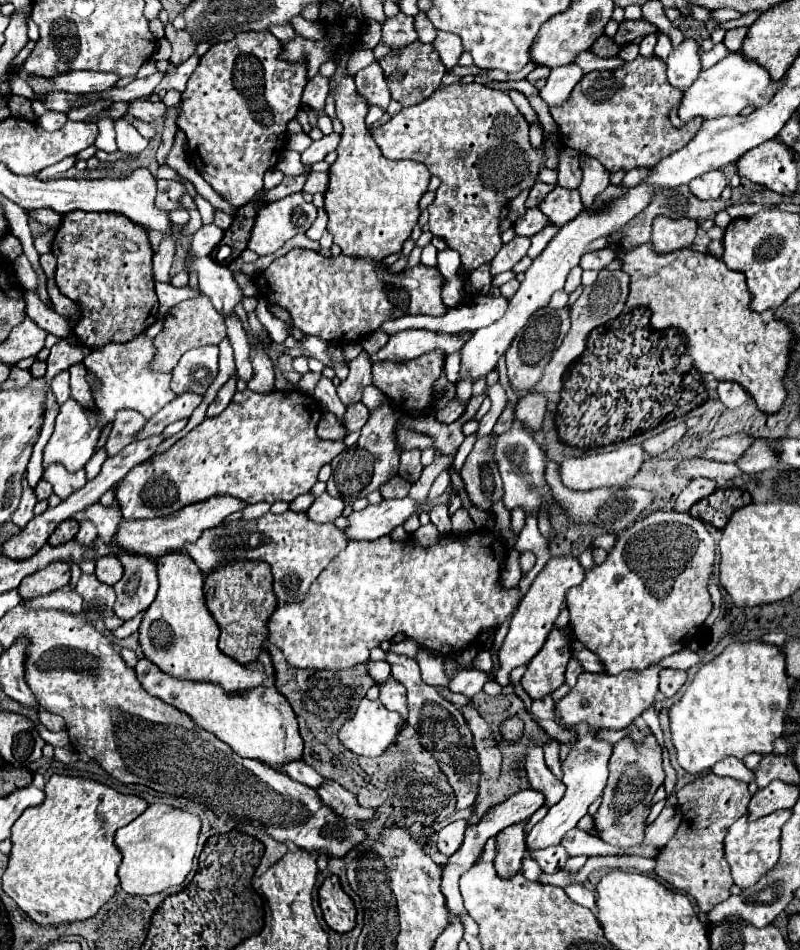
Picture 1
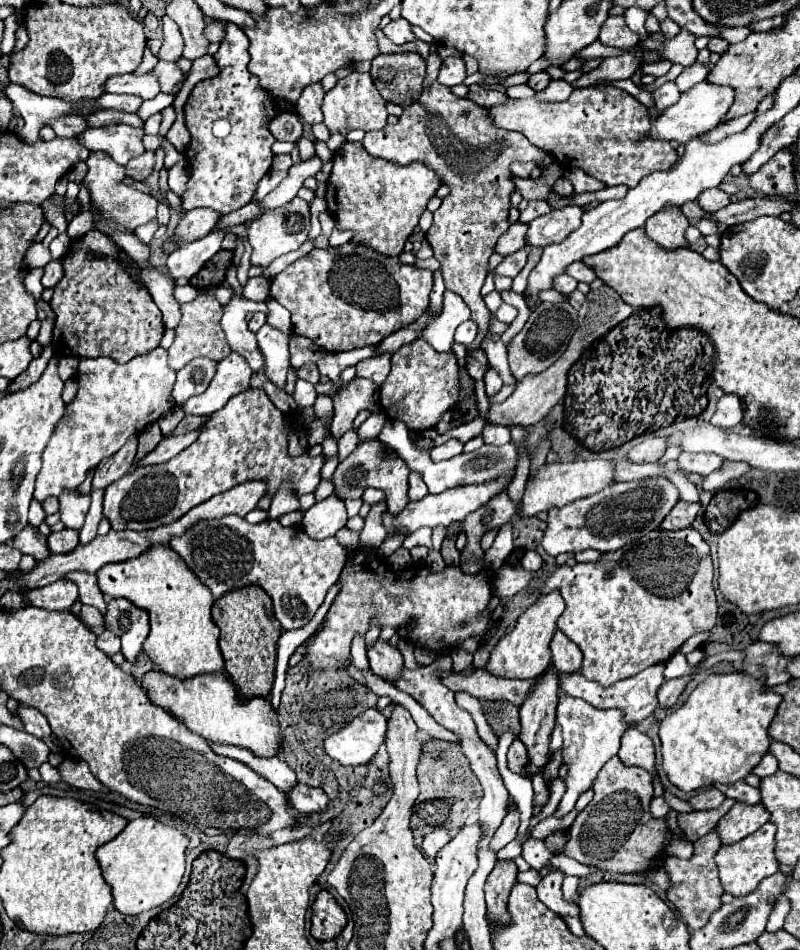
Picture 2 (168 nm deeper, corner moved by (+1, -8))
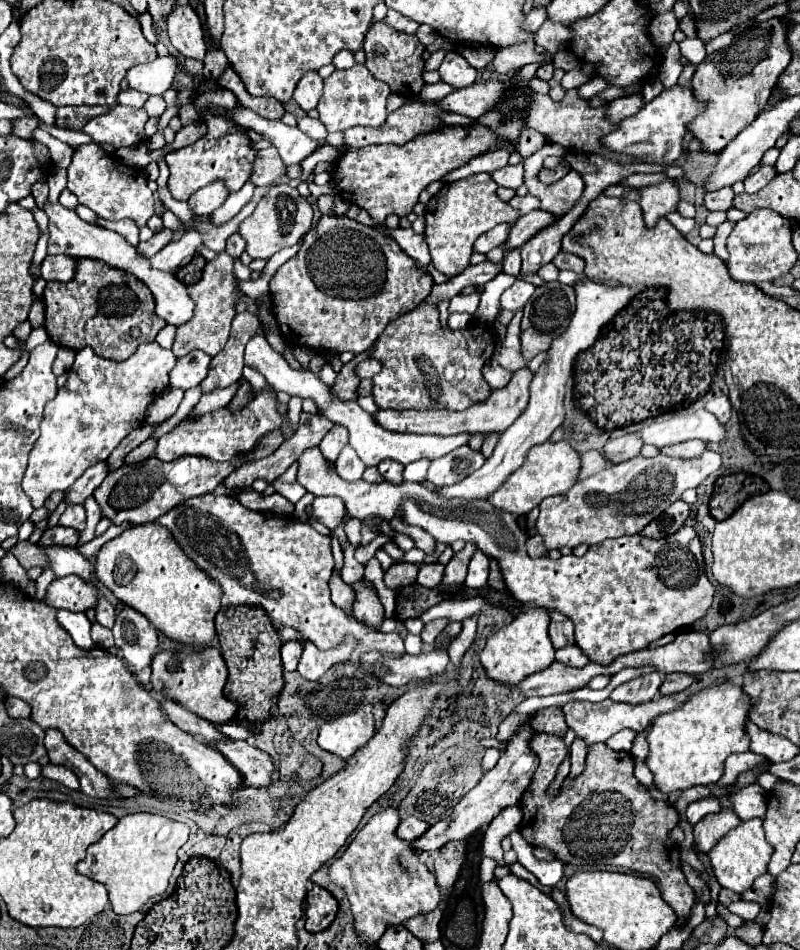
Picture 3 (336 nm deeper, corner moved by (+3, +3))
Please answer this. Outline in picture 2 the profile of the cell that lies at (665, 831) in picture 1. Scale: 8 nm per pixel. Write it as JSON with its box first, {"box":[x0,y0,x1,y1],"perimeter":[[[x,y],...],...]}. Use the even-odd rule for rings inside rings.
{"box":[666,835,692,859],"perimeter":[[[670,835],[670,841],[666,845],[666,851],[672,853],[672,855],[676,855],[676,857],[680,857],[680,859],[690,859],[692,857],[692,843]]]}

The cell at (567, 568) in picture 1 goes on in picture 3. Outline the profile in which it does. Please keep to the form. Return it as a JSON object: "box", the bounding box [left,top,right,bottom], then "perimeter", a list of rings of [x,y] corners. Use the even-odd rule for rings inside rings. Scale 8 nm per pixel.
{"box":[480,608,554,686],"perimeter":[[[530,608],[520,612],[508,626],[502,626],[500,630],[496,630],[488,638],[480,654],[480,662],[488,678],[516,686],[528,674],[548,668],[554,662],[554,646],[548,638],[548,620],[550,620],[550,610]]]}

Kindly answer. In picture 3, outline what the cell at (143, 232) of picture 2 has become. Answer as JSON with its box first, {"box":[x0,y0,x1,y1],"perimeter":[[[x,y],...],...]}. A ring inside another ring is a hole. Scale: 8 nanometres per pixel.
{"box":[100,218,140,246],"perimeter":[[[126,218],[126,220],[116,220],[116,222],[102,220],[102,222],[100,222],[100,226],[104,226],[104,228],[108,228],[108,230],[118,232],[118,234],[120,234],[120,236],[124,236],[132,246],[138,246],[138,242],[140,242],[140,238],[138,238],[140,228],[138,228],[138,226],[134,226],[134,222],[130,222],[130,218]]]}

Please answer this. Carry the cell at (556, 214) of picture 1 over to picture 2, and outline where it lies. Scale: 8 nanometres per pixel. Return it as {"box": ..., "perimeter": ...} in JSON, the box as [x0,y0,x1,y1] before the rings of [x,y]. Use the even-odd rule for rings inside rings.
{"box":[526,205,582,247],"perimeter":[[[570,205],[568,209],[550,211],[548,215],[534,219],[528,225],[526,245],[546,247],[550,243],[564,241],[574,229],[580,227],[580,217],[582,217],[582,209],[576,205]]]}

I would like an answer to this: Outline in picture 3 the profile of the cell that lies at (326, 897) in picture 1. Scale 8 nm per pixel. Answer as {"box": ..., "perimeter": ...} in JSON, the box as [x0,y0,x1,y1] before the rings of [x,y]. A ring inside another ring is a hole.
{"box":[306,886,338,932],"perimeter":[[[312,886],[306,894],[306,930],[308,932],[322,932],[326,930],[338,912],[336,898],[322,886]]]}

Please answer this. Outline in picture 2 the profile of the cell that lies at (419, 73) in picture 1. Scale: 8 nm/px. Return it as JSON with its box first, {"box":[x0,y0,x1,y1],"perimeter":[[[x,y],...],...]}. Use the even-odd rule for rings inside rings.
{"box":[370,53,426,109],"perimeter":[[[378,53],[370,69],[380,95],[404,109],[418,101],[424,73],[426,61],[418,53]]]}

